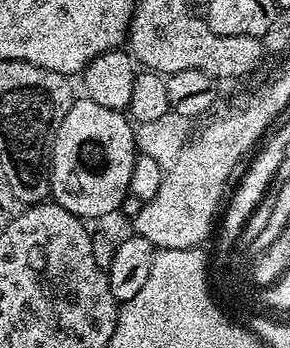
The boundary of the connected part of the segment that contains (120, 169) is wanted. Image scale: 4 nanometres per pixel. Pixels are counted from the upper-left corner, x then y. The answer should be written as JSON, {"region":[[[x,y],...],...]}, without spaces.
{"region":[[[87,98],[74,99],[67,110],[67,118],[63,118],[51,145],[49,191],[55,203],[86,222],[111,215],[130,195],[129,183],[138,156],[134,129],[124,111],[99,106],[99,102],[91,102]]]}

